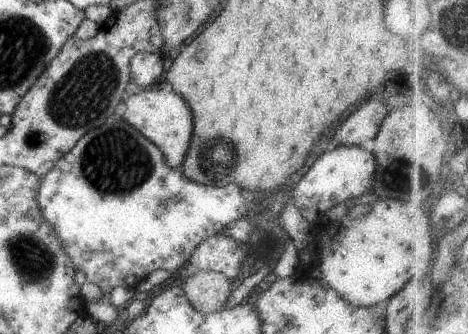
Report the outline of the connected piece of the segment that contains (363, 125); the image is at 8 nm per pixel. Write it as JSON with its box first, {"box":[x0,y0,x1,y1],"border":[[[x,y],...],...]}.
{"box":[331,100,391,146],"border":[[[370,100],[352,112],[336,131],[331,146],[360,146],[376,137],[391,106],[380,100]]]}

